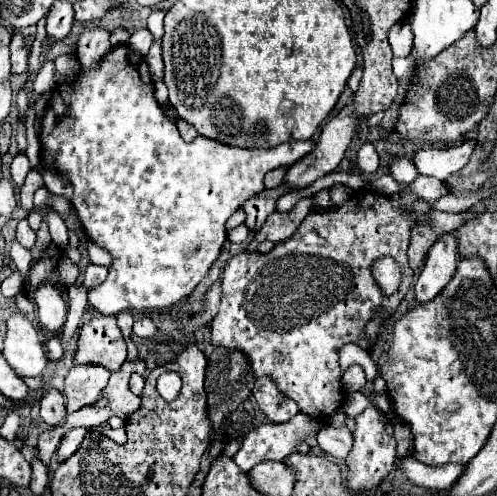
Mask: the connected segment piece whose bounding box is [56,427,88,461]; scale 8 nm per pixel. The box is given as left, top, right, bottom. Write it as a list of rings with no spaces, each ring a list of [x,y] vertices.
[[[76,427],[76,429],[70,429],[64,437],[62,437],[62,441],[60,441],[60,447],[58,447],[58,451],[56,451],[56,455],[64,461],[64,459],[68,459],[72,453],[76,453],[76,449],[80,447],[80,443],[84,441],[84,437],[88,435],[88,429],[86,427]]]

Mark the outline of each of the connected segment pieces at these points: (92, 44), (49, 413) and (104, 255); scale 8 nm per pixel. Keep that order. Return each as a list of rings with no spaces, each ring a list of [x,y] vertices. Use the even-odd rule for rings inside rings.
[[[88,27],[82,33],[82,37],[78,39],[78,59],[82,67],[86,69],[94,67],[94,63],[98,63],[98,57],[112,49],[108,37],[110,37],[110,31],[102,27]]]
[[[50,389],[42,401],[40,401],[40,417],[46,425],[58,427],[66,419],[66,405],[64,405],[64,395],[56,389]]]
[[[88,239],[88,255],[90,255],[90,261],[96,263],[96,265],[104,265],[104,267],[110,267],[112,265],[112,257],[108,251],[104,251],[102,247],[98,247],[96,243],[92,243]]]

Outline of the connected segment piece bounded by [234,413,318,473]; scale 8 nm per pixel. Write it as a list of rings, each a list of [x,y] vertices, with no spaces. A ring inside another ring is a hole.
[[[298,413],[284,425],[258,425],[250,429],[234,461],[242,471],[250,471],[260,461],[282,461],[288,453],[296,451],[296,445],[318,431],[318,419]]]

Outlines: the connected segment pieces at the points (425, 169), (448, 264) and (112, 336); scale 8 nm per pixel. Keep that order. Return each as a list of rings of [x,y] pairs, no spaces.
[[[464,143],[454,149],[422,147],[414,151],[412,159],[422,175],[432,175],[440,181],[446,181],[452,173],[466,167],[472,153],[474,153],[474,143]]]
[[[444,233],[434,241],[434,245],[428,251],[424,269],[414,285],[416,299],[420,303],[434,299],[454,277],[456,265],[458,265],[456,239],[450,233]]]
[[[116,315],[94,317],[80,327],[74,365],[102,365],[108,371],[118,371],[126,361],[126,343],[116,323]]]

